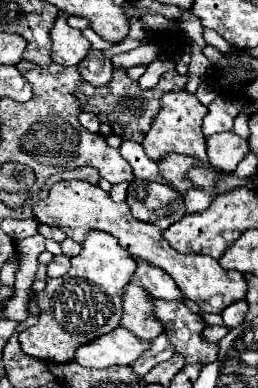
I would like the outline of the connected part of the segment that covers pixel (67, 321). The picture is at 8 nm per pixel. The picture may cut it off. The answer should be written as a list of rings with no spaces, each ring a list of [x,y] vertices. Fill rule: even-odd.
[[[98,230],[88,232],[82,242],[82,252],[72,258],[68,274],[56,280],[48,278],[46,288],[38,292],[38,304],[42,310],[40,320],[18,336],[22,350],[34,358],[62,364],[72,360],[72,348],[76,348],[76,344],[84,344],[84,340],[94,340],[96,336],[118,328],[122,308],[120,292],[130,282],[134,270],[134,258],[120,248],[114,236]]]

